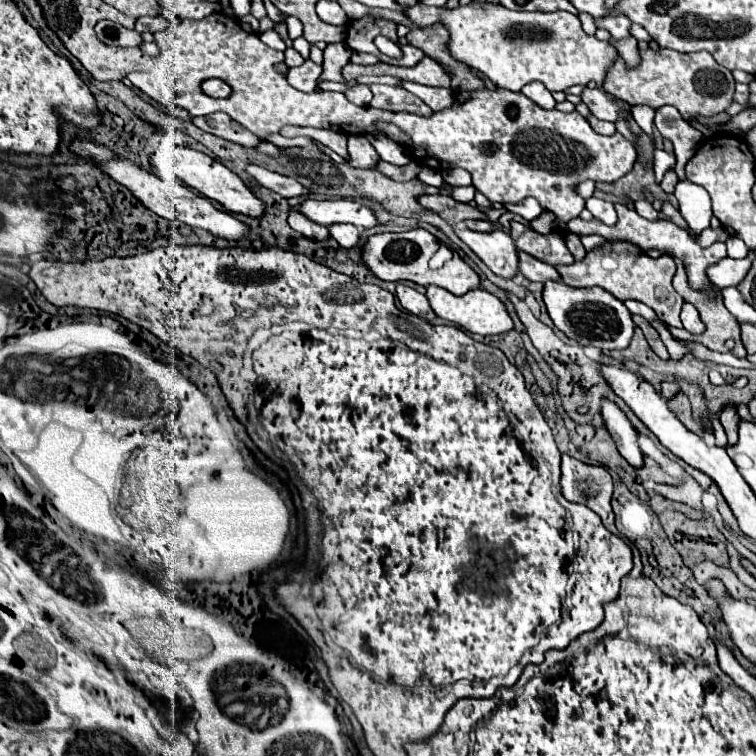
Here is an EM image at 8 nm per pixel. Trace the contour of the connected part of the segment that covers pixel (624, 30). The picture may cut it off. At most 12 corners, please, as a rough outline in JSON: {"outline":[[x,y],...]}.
{"outline":[[606,16],[596,26],[616,40],[630,36],[626,16]]}

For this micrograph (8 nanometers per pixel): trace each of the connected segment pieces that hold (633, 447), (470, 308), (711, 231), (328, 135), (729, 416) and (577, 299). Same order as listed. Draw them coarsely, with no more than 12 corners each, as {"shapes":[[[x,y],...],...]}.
{"shapes":[[[602,402],[604,424],[632,468],[644,466],[638,434],[624,412]],[[430,286],[436,316],[468,332],[512,330],[504,304],[482,288],[454,296]],[[706,228],[696,238],[700,246],[726,242],[728,234],[720,228]],[[315,128],[315,140],[348,158],[348,136]],[[734,406],[720,412],[728,444],[738,442],[738,414]],[[544,282],[554,326],[582,346],[622,350],[634,322],[602,288]]]}

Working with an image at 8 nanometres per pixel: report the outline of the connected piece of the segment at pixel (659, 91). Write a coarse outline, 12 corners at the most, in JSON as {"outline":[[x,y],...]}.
{"outline":[[638,50],[602,88],[686,122],[724,112],[734,76],[706,50]]}

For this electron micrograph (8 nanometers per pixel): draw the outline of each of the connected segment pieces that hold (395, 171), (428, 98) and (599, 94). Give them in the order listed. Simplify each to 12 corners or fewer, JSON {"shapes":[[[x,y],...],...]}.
{"shapes":[[[414,159],[405,166],[380,160],[375,170],[396,181],[418,176],[422,166]],[[416,82],[400,86],[434,112],[448,108],[454,100],[452,90],[430,88]],[[602,90],[582,92],[590,112],[608,122],[618,122],[622,104]]]}

